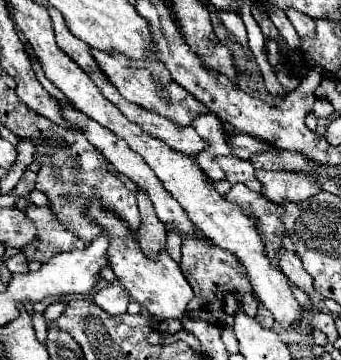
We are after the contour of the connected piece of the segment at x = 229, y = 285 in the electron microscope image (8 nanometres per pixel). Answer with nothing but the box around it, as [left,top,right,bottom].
[179,237,258,327]

